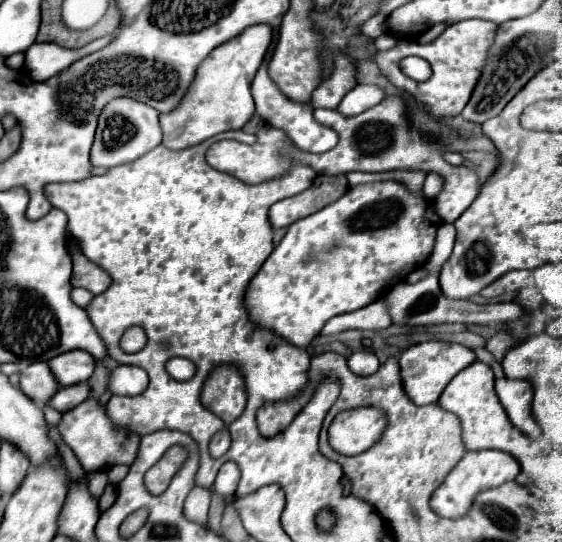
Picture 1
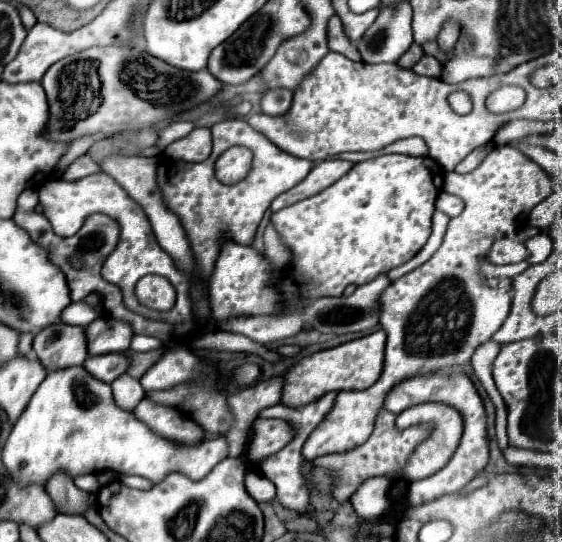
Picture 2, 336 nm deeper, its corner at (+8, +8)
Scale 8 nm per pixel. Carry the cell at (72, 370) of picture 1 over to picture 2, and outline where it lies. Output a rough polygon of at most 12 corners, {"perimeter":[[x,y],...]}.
{"perimeter":[[100,317],[86,327],[90,355],[124,353],[130,323]]}

